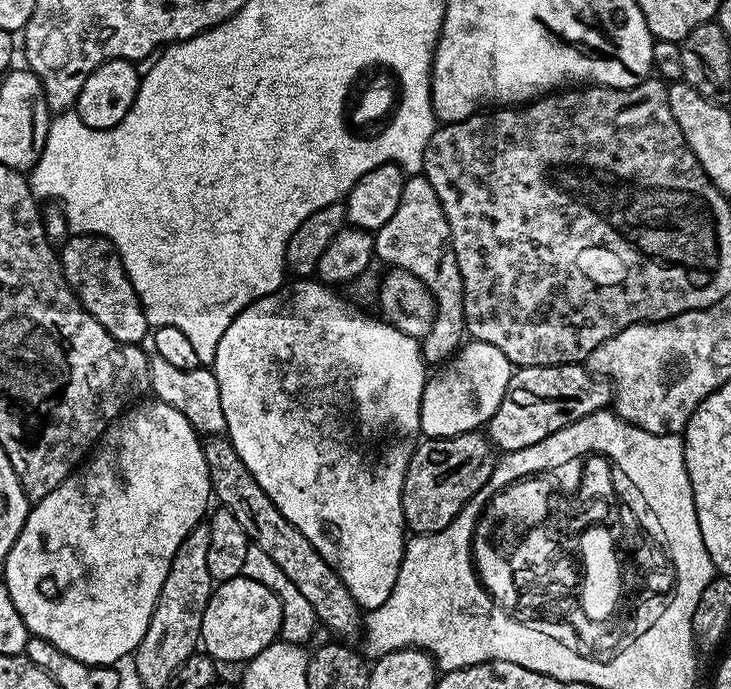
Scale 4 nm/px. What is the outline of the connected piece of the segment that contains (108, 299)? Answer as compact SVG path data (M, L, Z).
M72 234L67 238L69 240L58 248L60 269L80 305L119 344L139 345L140 339L149 335L150 325L116 247L104 236Z

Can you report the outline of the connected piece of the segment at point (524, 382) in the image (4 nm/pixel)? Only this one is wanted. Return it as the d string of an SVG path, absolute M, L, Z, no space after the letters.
M583 363L516 368L501 405L488 420L486 435L501 453L517 452L586 418L586 414L605 411L613 400L613 385L589 372Z

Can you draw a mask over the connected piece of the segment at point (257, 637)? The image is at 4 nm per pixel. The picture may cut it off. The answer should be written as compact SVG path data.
M239 575L217 583L202 614L200 644L217 662L243 665L278 640L282 626L280 599L260 582Z

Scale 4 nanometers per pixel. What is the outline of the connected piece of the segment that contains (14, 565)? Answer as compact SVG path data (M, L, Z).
M155 398L149 401L149 404L137 403L121 412L100 435L100 439L96 441L87 459L59 486L50 490L46 498L35 501L31 505L26 522L2 566L2 572L4 572L2 583L10 592L10 598L14 600L14 606L18 608L18 614L22 616L22 622L28 627L29 633L58 646L58 650L70 654L70 658L78 658L78 662L83 664L112 666L117 663L115 660L120 660L123 656L131 657L135 653L136 647L142 642L142 634L146 634L150 614L154 610L156 599L162 590L162 582L166 580L170 562L178 546L182 546L189 530L201 523L209 511L208 500L210 501L212 496L212 483L208 477L201 437L196 429L190 426L187 418L178 410L174 410L174 406L166 406L161 400Z

